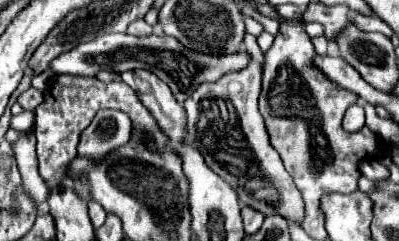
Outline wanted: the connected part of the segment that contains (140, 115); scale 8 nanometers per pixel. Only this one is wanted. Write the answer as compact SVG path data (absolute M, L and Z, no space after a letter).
M58 76L56 82L52 84L52 88L44 92L44 102L35 109L35 137L39 173L50 188L62 184L64 174L66 174L66 166L78 154L76 148L78 148L82 130L92 122L96 112L102 108L116 108L116 110L122 110L130 116L132 126L134 126L134 134L132 134L130 142L134 146L140 144L138 132L142 132L142 130L146 130L154 136L154 142L158 148L168 146L168 142L166 142L168 138L158 128L152 114L136 98L136 92L128 84L124 84L122 80L112 80L112 82L104 84L96 78L88 80L88 78L80 78L80 76Z

